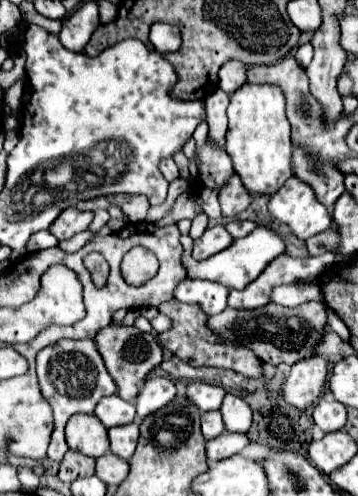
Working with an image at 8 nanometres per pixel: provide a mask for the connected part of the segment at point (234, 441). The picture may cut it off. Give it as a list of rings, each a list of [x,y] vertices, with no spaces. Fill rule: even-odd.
[[[223,432],[221,436],[207,442],[207,458],[209,460],[225,460],[229,456],[239,454],[249,444],[247,434],[235,434],[235,432]]]

